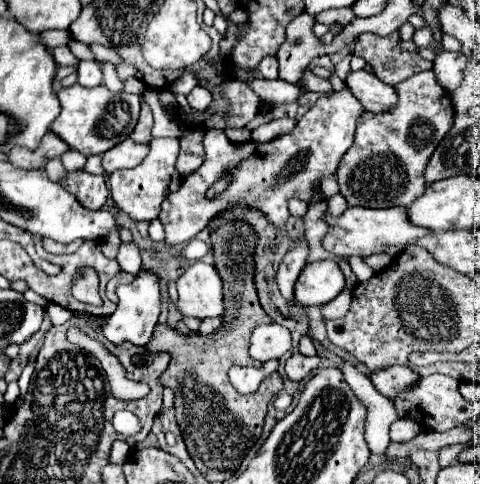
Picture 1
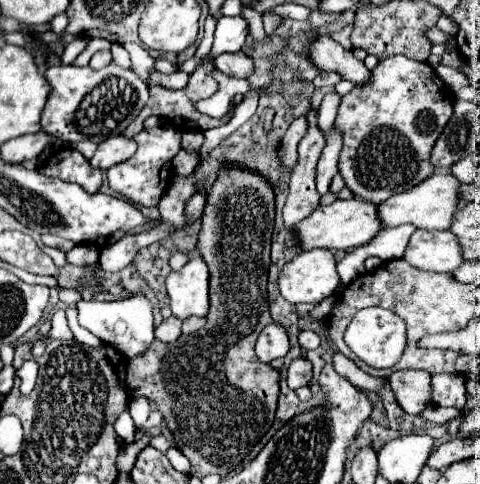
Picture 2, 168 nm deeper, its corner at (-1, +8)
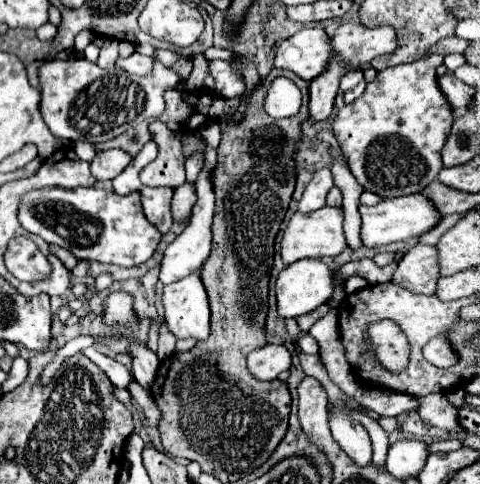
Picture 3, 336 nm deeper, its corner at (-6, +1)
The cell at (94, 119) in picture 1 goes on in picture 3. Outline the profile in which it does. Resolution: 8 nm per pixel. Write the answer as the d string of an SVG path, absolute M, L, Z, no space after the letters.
M86 59L46 61L40 67L40 111L52 135L68 141L104 143L142 121L156 119L164 111L164 91L180 85L182 77L154 63L154 71L146 77L136 77L124 69L102 69Z

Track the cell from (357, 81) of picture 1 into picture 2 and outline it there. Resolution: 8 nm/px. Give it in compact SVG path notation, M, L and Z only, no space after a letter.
M331 36L315 38L307 48L307 60L315 68L323 72L337 72L341 78L355 84L365 84L365 80L371 76L371 70L361 60L357 60L351 50L345 50Z

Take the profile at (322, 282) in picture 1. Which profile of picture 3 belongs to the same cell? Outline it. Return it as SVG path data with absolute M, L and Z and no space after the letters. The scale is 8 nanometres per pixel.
M302 259L298 263L288 265L276 281L276 297L278 297L278 313L284 319L298 317L318 309L320 305L328 303L334 293L334 273L322 259Z

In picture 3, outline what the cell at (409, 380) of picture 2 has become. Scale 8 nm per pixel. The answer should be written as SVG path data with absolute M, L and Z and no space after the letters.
M428 393L416 397L418 415L424 423L446 429L446 431L462 431L458 425L456 409L450 405L444 393Z

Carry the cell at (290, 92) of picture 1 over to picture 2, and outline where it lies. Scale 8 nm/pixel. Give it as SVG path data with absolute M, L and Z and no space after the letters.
M231 52L231 54L219 54L215 60L213 60L215 68L221 70L223 74L227 76L233 76L233 78L245 78L253 72L253 62L249 56L245 56L243 52Z

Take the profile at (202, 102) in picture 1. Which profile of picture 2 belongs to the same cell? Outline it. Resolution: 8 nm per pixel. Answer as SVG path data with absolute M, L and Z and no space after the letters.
M151 70L149 72L149 80L147 84L153 86L163 86L163 88L171 88L171 90L177 90L177 88L185 88L187 86L187 80L189 80L189 74L183 72L183 70L177 70L173 74L161 74L157 70Z

